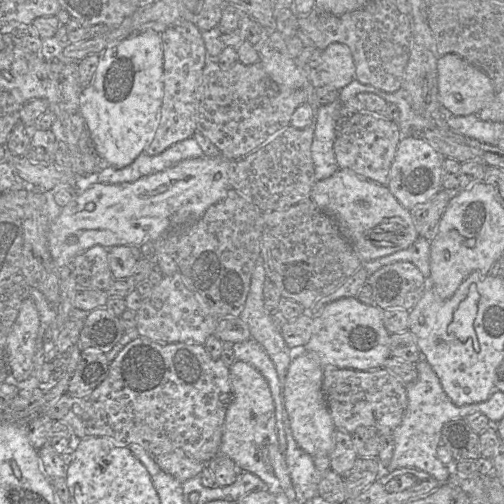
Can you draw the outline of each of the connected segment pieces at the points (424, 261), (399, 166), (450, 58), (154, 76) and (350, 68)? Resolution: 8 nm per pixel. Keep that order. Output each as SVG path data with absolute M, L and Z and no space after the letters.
M419 238L407 249L397 251L393 254L383 256L371 261L364 261L362 268L365 269L368 275L375 272L382 266L394 262L410 262L414 264L422 273L429 279L430 277L430 243L431 241Z
M419 136L401 138L390 170L387 187L407 210L423 204L442 190L443 164L446 158Z
M457 54L438 57L437 87L440 105L451 115L478 114L495 99L495 87L487 74Z
M140 31L106 48L92 83L82 90L80 112L104 164L122 168L146 151L158 128L164 96L160 33Z
M332 43L322 50L320 64L308 71L314 87L328 86L340 91L355 79L355 63L348 46Z

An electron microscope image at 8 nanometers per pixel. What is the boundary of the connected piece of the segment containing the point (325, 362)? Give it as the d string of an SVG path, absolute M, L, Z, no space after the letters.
M356 297L341 298L327 304L314 318L310 340L302 349L314 355L322 367L373 371L382 368L391 357L390 333L382 320L382 310L376 305L366 305Z

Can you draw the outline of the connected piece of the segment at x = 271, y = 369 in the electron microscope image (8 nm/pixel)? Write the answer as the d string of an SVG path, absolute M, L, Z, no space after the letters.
M250 339L244 342L233 344L234 355L237 360L247 362L254 366L267 380L273 401L275 404L275 416L279 447L284 454L286 450L286 435L283 423L283 397L281 381L276 367L265 350L255 340Z

